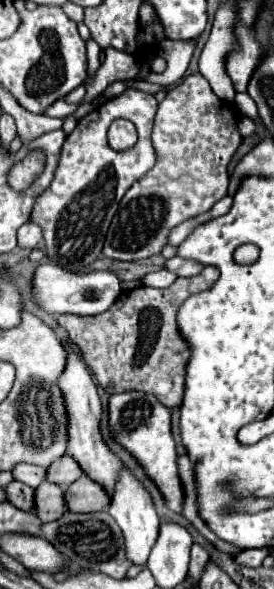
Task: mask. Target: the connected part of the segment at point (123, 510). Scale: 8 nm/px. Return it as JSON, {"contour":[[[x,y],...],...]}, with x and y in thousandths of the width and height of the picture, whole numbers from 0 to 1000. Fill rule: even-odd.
{"contour":[[[442,796],[442,806],[434,806],[434,817],[427,817],[427,834],[405,847],[405,857],[398,857],[398,871],[412,874],[412,881],[427,885],[427,891],[442,895],[449,902],[449,912],[456,912],[456,939],[464,939],[464,949],[485,956],[485,959],[529,959],[536,949],[544,949],[544,939],[558,932],[558,925],[573,922],[573,908],[580,908],[580,878],[558,864],[558,851],[544,844],[544,837],[522,830],[522,823],[456,796]]]}

